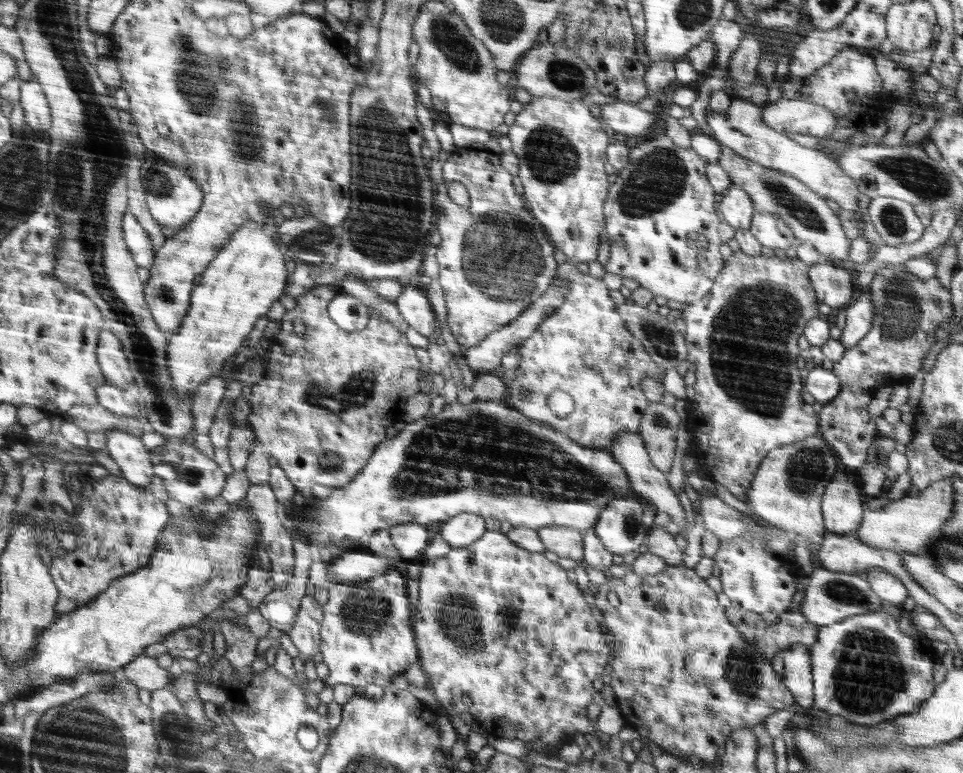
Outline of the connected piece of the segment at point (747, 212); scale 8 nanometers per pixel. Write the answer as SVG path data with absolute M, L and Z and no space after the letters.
M733 183L720 196L719 210L722 212L723 221L735 230L749 230L754 214L756 214L748 193Z

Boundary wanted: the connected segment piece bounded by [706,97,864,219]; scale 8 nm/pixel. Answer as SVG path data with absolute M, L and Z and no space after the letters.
M733 97L730 108L724 110L723 113L718 114L718 112L712 112L711 109L708 110L706 112L706 121L708 121L708 125L713 131L713 137L726 148L734 150L740 158L746 158L766 168L779 170L780 172L795 176L800 182L807 184L812 189L812 192L830 199L837 203L840 209L853 212L856 218L860 219L864 215L860 211L858 205L860 202L857 198L861 192L857 190L855 182L847 174L844 174L844 171L839 167L837 159L822 151L804 148L804 146L800 146L800 144L792 141L786 133L777 132L770 128L770 126L766 126L762 121L762 108L767 106L767 104L766 102L764 105L754 105L752 102Z

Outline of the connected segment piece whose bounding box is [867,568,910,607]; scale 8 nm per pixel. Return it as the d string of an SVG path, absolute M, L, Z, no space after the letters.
M879 568L869 570L867 574L867 579L870 587L873 588L873 592L887 605L891 607L903 606L904 600L910 596L902 582L892 574L886 573Z

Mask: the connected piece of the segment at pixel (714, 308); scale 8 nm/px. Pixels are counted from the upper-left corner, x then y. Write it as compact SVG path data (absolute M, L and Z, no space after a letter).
M737 251L733 252L726 259L726 266L721 270L719 276L716 278L713 288L710 292L702 297L700 300L694 301L693 304L685 306L686 310L682 312L681 318L686 324L685 345L687 347L687 360L696 364L696 383L693 386L695 397L694 401L687 401L688 404L688 432L691 436L690 445L693 446L693 454L698 464L704 466L706 475L704 478L710 478L711 481L719 482L720 484L728 488L728 492L731 492L736 498L747 502L750 488L752 488L753 478L757 474L757 470L761 466L761 462L765 460L773 449L777 449L782 445L794 444L795 442L804 440L806 436L817 436L818 421L816 418L816 412L812 405L806 404L802 400L802 385L805 384L805 379L802 381L799 368L794 368L794 362L798 358L798 346L796 346L796 340L802 336L802 330L805 330L804 326L808 325L813 318L822 318L822 301L817 297L811 280L807 272L808 266L800 259L789 260L783 257L782 254L778 254L775 257L764 257L763 254L756 256L750 256L745 252Z

